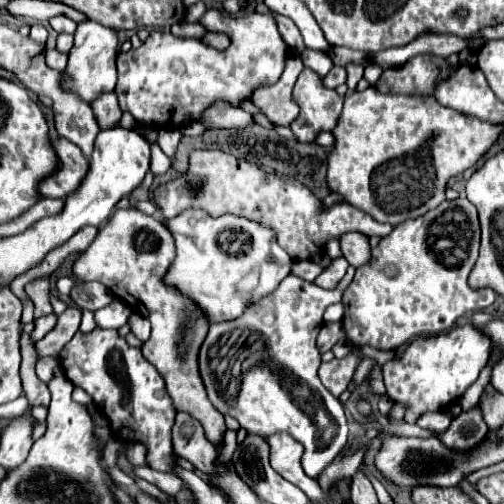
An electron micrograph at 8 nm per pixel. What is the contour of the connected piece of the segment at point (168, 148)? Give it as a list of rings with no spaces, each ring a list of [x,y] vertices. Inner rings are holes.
[[[160,129],[156,143],[160,145],[160,149],[162,149],[168,157],[172,157],[174,151],[176,151],[176,147],[178,147],[180,137],[182,137],[182,133],[180,133],[178,129]]]

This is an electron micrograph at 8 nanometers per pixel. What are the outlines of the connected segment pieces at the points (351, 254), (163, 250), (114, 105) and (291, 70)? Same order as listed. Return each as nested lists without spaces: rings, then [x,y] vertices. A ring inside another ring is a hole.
[[[346,233],[340,239],[342,253],[346,261],[352,267],[362,267],[372,259],[372,249],[370,249],[370,239],[362,233]]]
[[[130,207],[116,211],[114,217],[104,227],[100,227],[92,245],[76,259],[74,275],[80,281],[104,283],[116,297],[136,305],[140,311],[146,307],[146,317],[152,323],[152,337],[142,345],[144,357],[164,377],[174,409],[198,419],[208,439],[222,441],[226,431],[224,417],[210,403],[198,369],[198,353],[208,335],[210,321],[190,297],[164,283],[174,255],[176,247],[170,229],[160,219]]]
[[[114,91],[100,93],[98,99],[94,99],[92,109],[94,109],[96,119],[98,119],[102,129],[112,127],[122,117],[122,109],[120,109],[120,103],[118,103],[118,97]]]
[[[290,55],[285,64],[285,69],[274,85],[262,85],[252,91],[250,101],[276,125],[290,125],[298,117],[298,105],[292,101],[294,83],[304,69],[299,55]]]

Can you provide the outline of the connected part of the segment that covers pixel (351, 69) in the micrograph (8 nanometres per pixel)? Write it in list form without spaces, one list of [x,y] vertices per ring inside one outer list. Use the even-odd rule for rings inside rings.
[[[349,63],[345,66],[347,71],[346,84],[350,90],[356,90],[358,82],[363,78],[364,67],[356,65],[356,63]]]

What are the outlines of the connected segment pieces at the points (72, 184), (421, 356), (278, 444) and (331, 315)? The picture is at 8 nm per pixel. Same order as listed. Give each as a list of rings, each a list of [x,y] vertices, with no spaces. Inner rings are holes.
[[[54,139],[54,149],[58,151],[58,159],[62,159],[62,171],[42,183],[42,197],[68,199],[68,195],[72,195],[88,175],[90,161],[82,155],[82,149],[68,139]]]
[[[472,323],[454,327],[448,333],[440,333],[434,337],[420,337],[410,343],[400,359],[392,359],[382,367],[386,393],[394,401],[410,405],[404,419],[408,423],[414,423],[414,417],[460,399],[464,391],[478,379],[480,371],[490,359],[490,351],[490,337]]]
[[[276,435],[266,437],[270,443],[270,463],[274,467],[274,471],[278,471],[284,479],[296,483],[312,501],[326,501],[326,491],[322,491],[318,487],[318,483],[314,483],[314,479],[306,477],[304,469],[302,469],[302,443],[298,443],[296,439],[292,439],[290,435],[276,439]]]
[[[341,302],[330,305],[323,315],[323,321],[325,323],[342,321],[344,312],[344,305]]]

